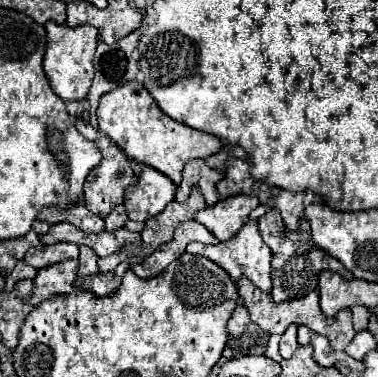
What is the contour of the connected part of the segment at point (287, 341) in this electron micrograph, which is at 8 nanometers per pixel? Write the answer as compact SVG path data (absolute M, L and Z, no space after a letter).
M289 326L285 330L285 334L281 336L281 342L279 342L279 354L283 358L291 358L293 352L297 350L297 326Z

